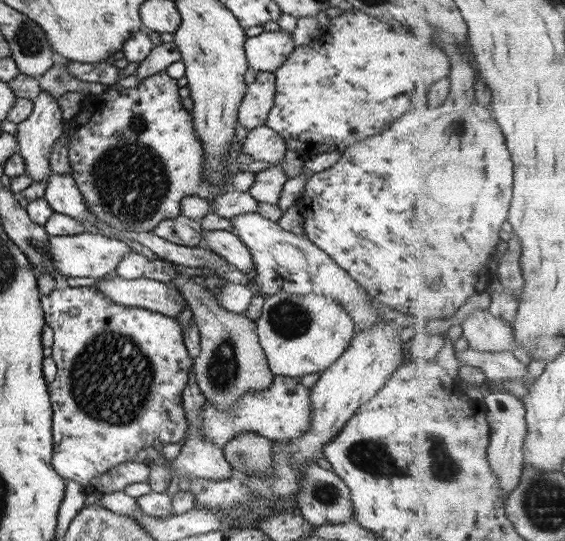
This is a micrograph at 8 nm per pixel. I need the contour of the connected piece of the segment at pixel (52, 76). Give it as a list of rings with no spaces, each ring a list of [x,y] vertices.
[[[54,53],[52,59],[53,64],[44,72],[43,75],[37,78],[40,92],[48,92],[52,97],[55,98],[61,96],[62,94],[65,94],[65,92],[80,92],[83,95],[99,95],[104,92],[104,86],[102,84],[95,82],[83,82],[77,80],[77,78],[75,78],[74,76],[71,76],[68,73],[66,67],[69,61],[65,57],[62,57],[60,54]]]

